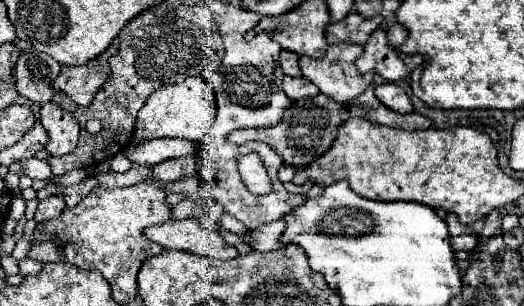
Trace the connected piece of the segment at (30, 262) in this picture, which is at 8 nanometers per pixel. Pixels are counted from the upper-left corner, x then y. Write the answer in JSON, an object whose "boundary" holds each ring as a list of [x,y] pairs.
{"boundary":[[[24,258],[19,261],[19,268],[20,268],[20,273],[24,276],[27,277],[29,275],[35,275],[38,273],[44,263],[39,262],[37,260],[29,259],[29,258]]]}

